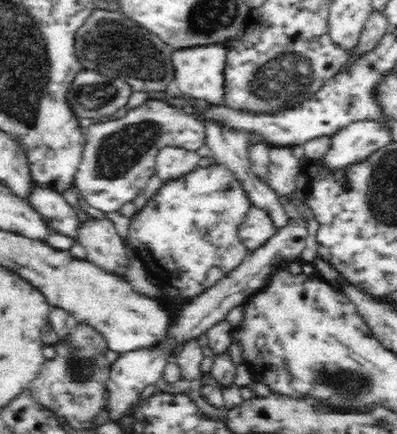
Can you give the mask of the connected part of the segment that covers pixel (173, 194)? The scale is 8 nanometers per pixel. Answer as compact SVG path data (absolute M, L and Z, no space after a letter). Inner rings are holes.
M216 162L209 166L197 166L180 179L164 182L143 207L143 210L130 220L129 238L135 258L139 259L147 272L160 282L167 282L183 290L186 299L194 299L231 268L245 260L249 252L241 240L240 224L252 206L242 180L226 165Z

